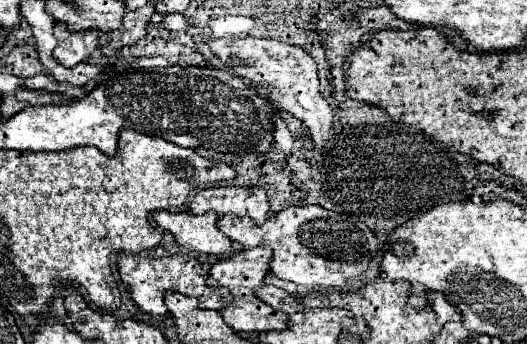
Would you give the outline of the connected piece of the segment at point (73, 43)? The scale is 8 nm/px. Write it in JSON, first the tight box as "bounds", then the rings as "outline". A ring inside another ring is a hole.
{"bounds":[53,22,99,68],"outline":[[[57,22],[53,28],[53,36],[57,38],[57,48],[53,50],[53,58],[73,68],[85,58],[91,56],[91,52],[99,46],[99,30],[83,30],[83,32],[69,32],[63,22]]]}

